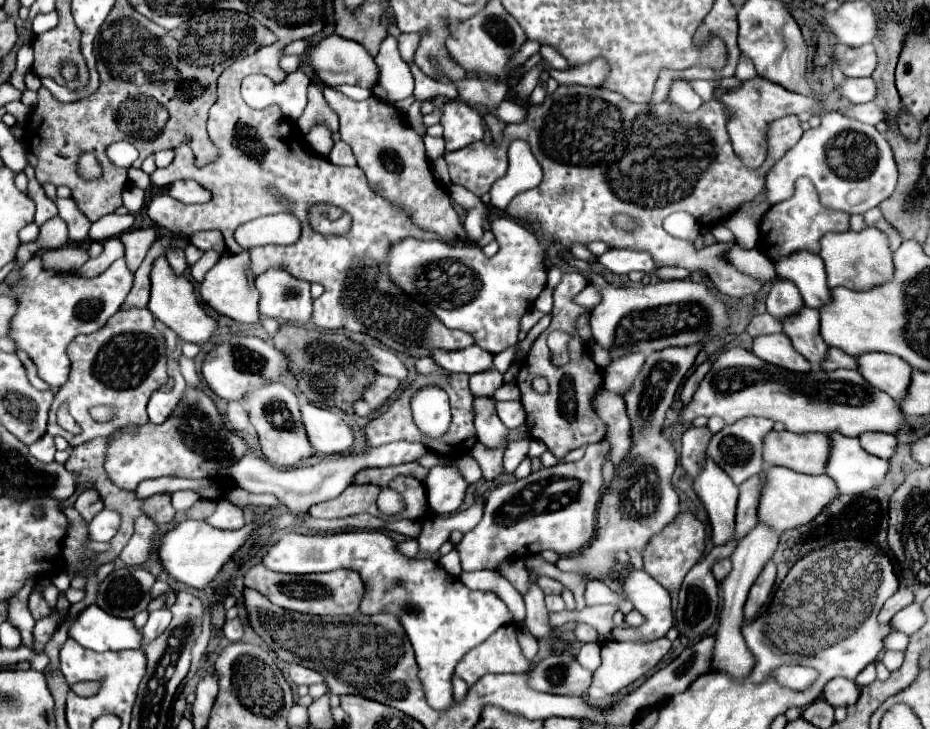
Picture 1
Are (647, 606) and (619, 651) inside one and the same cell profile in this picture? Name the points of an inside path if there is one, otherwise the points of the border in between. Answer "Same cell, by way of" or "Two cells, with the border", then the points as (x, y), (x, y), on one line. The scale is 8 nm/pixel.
Two cells, with the border (613, 641), (635, 642), (638, 644), (645, 644), (646, 642), (658, 640), (658, 638), (665, 637)

